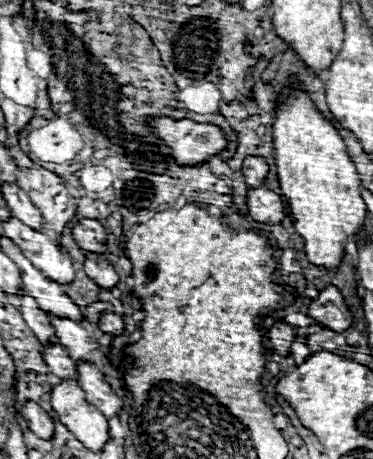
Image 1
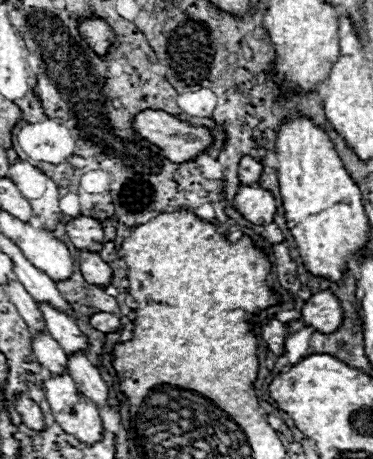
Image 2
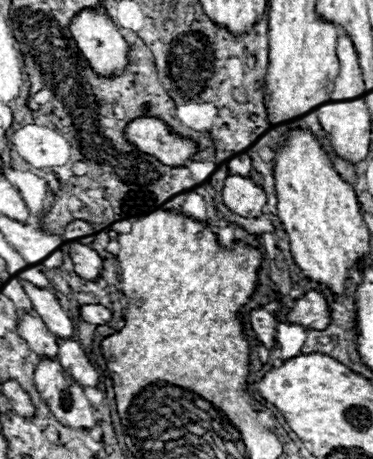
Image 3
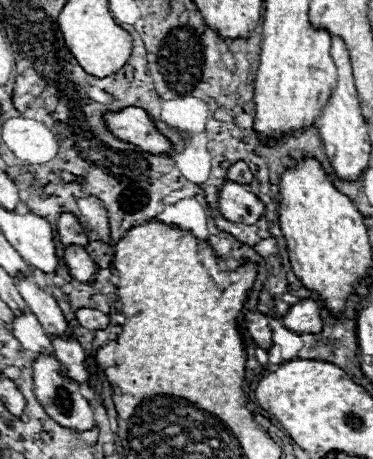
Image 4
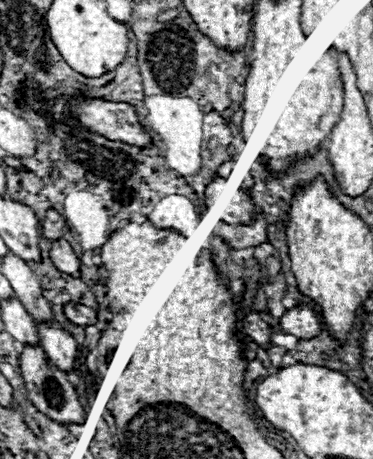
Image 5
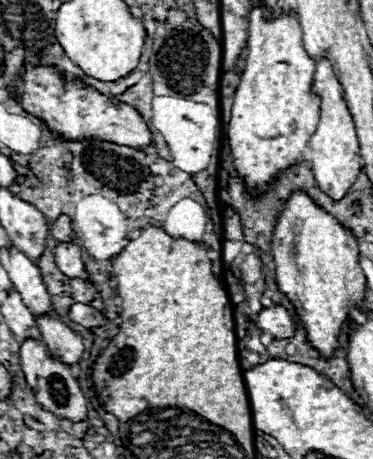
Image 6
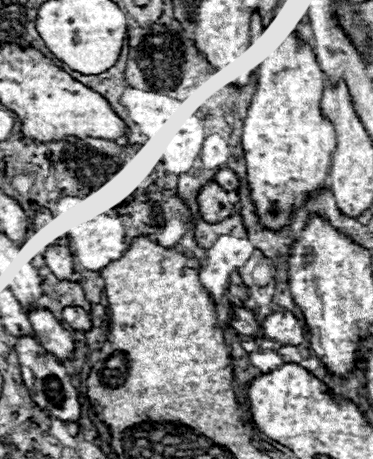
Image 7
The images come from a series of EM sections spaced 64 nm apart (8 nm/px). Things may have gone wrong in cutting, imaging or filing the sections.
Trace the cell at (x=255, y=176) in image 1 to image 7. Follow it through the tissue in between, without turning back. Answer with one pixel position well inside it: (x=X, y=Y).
(x=226, y=178)

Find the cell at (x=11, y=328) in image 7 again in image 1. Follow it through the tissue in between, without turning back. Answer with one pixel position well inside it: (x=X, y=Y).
(x=60, y=363)

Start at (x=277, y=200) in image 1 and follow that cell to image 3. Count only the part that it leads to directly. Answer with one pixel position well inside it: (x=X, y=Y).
(x=241, y=195)

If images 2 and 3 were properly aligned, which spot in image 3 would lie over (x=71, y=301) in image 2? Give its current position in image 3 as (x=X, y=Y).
(x=68, y=294)

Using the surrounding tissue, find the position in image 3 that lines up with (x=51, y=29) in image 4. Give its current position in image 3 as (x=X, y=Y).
(x=54, y=36)

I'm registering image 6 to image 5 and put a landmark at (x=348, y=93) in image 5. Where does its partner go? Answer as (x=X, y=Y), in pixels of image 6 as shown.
(x=332, y=87)

